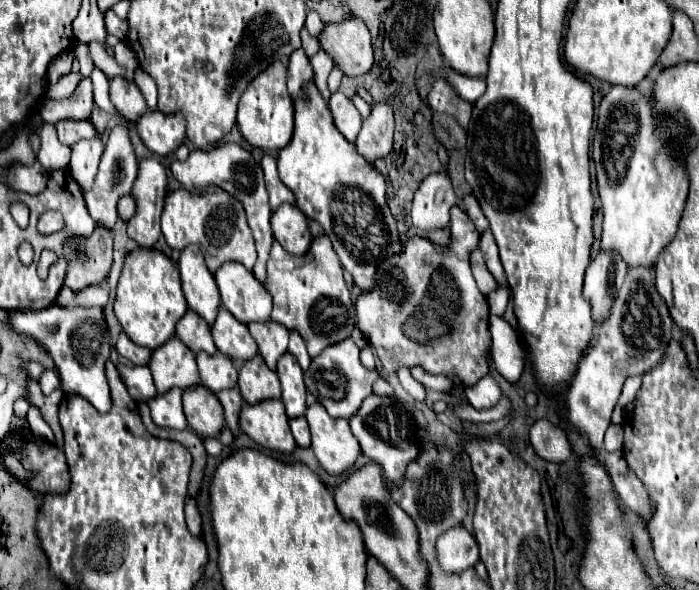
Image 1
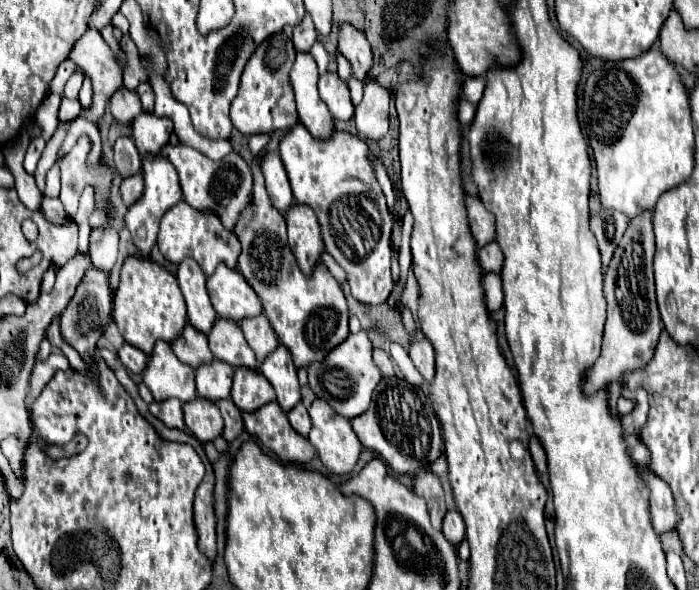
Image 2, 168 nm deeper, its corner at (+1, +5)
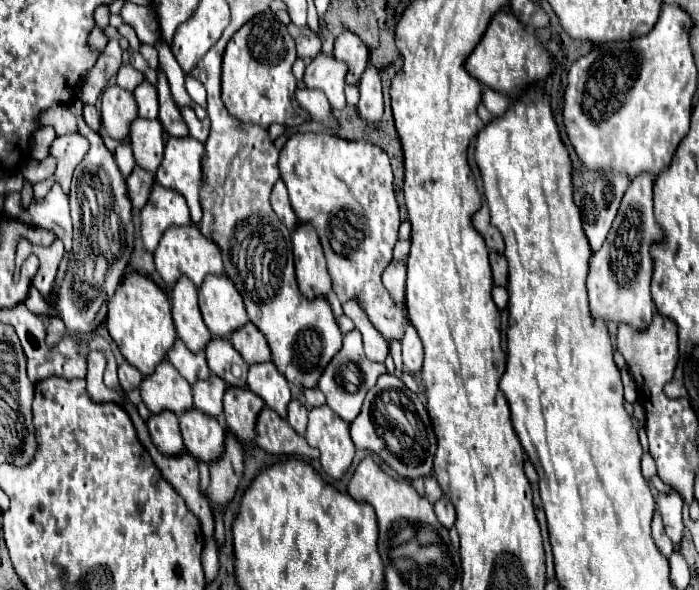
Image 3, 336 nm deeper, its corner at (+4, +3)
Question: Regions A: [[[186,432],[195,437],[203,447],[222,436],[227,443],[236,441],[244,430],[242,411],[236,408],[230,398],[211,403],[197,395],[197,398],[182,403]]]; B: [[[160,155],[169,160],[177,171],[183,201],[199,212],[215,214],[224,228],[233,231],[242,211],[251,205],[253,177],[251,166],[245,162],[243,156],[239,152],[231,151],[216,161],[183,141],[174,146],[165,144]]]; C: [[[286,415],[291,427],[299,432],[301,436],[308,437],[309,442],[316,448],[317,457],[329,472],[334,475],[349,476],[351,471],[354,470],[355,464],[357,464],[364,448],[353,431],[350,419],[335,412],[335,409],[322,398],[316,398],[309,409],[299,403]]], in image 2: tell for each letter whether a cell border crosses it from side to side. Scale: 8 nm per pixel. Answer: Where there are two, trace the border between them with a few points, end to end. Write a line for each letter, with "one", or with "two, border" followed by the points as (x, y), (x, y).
A: two, border (217, 403), (216, 406), (223, 420), (222, 435)
B: one
C: two, border (308, 409), (311, 420), (308, 436)

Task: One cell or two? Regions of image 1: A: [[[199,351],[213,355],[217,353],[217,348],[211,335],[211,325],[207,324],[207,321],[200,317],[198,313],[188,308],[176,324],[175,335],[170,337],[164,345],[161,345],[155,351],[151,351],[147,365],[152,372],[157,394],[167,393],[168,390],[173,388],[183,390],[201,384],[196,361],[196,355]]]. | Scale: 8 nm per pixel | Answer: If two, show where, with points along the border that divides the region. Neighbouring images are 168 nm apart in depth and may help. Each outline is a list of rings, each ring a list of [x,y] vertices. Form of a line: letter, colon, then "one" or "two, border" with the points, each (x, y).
A: two, border (175, 333), (186, 344), (197, 353)

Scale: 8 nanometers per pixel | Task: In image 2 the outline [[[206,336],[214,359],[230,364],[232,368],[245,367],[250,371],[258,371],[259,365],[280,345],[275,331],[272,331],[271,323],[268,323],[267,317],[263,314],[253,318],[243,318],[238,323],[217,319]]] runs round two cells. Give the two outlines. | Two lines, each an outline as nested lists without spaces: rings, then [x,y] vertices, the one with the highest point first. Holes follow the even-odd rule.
[[[263,314],[243,318],[238,324],[248,348],[255,353],[255,359],[259,364],[279,347],[280,342],[276,339],[275,331],[272,331],[271,323],[268,323],[267,317]]]
[[[217,319],[206,336],[214,359],[230,364],[235,369],[245,367],[258,371],[260,364],[255,359],[255,353],[248,348],[238,323]]]

